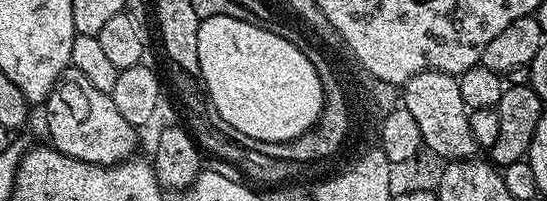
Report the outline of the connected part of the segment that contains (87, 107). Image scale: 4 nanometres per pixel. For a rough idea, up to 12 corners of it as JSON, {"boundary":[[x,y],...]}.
{"boundary":[[70,71],[45,99],[52,147],[83,162],[134,155],[138,129]]}

